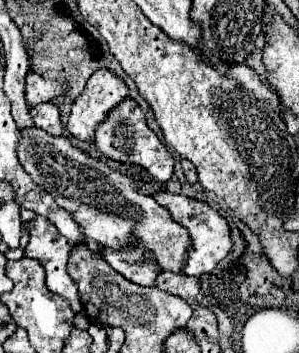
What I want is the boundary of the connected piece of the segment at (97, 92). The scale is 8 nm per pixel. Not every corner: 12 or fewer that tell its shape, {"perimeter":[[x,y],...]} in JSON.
{"perimeter":[[110,70],[92,74],[72,106],[70,136],[94,142],[98,124],[126,96]]}

